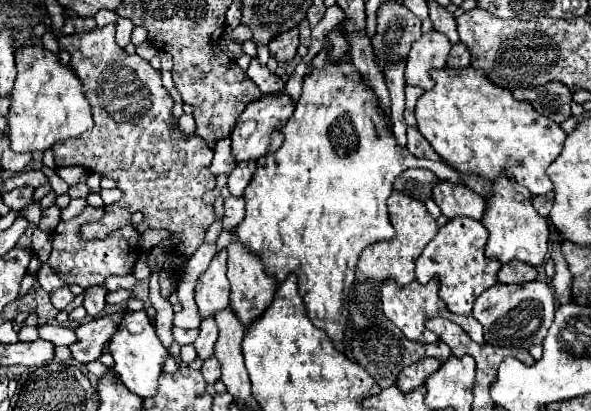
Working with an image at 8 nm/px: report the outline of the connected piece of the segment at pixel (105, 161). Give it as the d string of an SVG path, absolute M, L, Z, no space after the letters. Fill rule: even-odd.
M114 25L94 29L84 35L62 35L58 39L60 49L70 53L70 69L84 85L84 95L92 107L94 127L80 135L80 139L72 139L72 143L56 143L52 147L54 161L58 167L80 165L90 173L100 173L102 177L114 179L116 187L122 189L122 197L106 207L106 213L100 221L84 225L80 231L80 239L98 239L110 235L116 227L128 225L130 215L134 211L144 213L144 225L136 229L142 233L144 229L168 229L174 233L174 253L178 255L180 263L184 263L204 241L204 231L214 223L212 207L202 203L202 193L216 187L216 177L210 173L212 163L212 149L200 139L198 135L184 137L172 119L172 105L174 99L170 97L168 89L162 85L160 71L152 69L148 61L140 59L138 55L128 55L116 41L114 41Z

